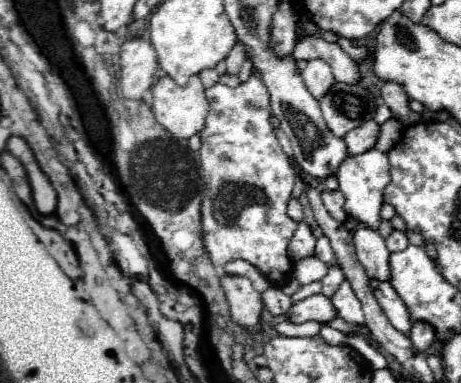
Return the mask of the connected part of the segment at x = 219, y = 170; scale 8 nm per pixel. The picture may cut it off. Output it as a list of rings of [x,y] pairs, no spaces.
[[[251,70],[249,74],[249,80],[247,82],[241,82],[239,86],[231,88],[231,86],[225,86],[225,84],[215,84],[213,88],[207,90],[207,100],[209,100],[209,114],[207,114],[207,122],[205,122],[205,128],[201,130],[201,148],[199,148],[199,154],[201,154],[201,166],[203,166],[203,174],[205,174],[205,198],[203,198],[203,230],[205,230],[205,236],[203,236],[203,242],[205,242],[205,248],[211,256],[211,262],[221,268],[225,266],[227,262],[231,260],[247,260],[251,262],[271,284],[287,284],[287,280],[291,278],[291,260],[289,260],[289,242],[293,238],[293,232],[297,230],[297,222],[285,212],[287,208],[287,202],[291,200],[291,190],[293,190],[293,182],[295,182],[295,170],[291,168],[287,156],[283,154],[279,142],[277,142],[277,136],[269,124],[269,116],[271,116],[271,106],[269,106],[269,94],[267,94],[267,86],[263,86],[263,78],[259,78],[259,74],[255,74],[255,70]]]

